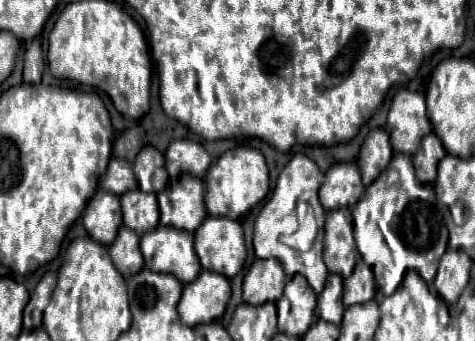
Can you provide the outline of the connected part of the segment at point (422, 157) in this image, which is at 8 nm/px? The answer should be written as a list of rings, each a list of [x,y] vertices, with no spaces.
[[[429,134],[423,138],[421,148],[417,154],[413,154],[413,166],[417,180],[423,184],[433,184],[437,178],[437,164],[445,156],[445,148],[441,140],[435,134]]]

